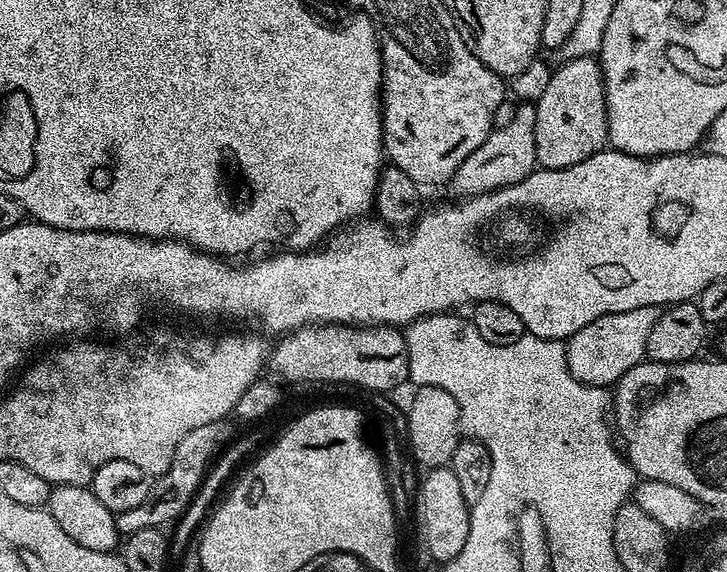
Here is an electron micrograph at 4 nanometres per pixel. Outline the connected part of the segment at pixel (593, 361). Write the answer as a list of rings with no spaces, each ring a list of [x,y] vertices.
[[[642,306],[638,310],[606,314],[590,322],[590,326],[582,326],[578,334],[568,337],[566,341],[568,365],[574,378],[599,388],[615,385],[622,378],[622,374],[626,374],[626,370],[647,357],[646,341],[650,339],[650,330],[654,330],[654,322],[660,314],[660,308]]]

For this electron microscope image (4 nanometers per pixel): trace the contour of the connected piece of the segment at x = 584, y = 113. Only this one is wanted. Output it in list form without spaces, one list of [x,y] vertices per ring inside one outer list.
[[[595,55],[578,57],[573,60],[565,60],[560,64],[561,68],[549,78],[540,92],[540,97],[534,100],[536,105],[536,117],[534,118],[534,146],[536,147],[536,163],[541,168],[565,168],[574,166],[578,162],[586,162],[594,154],[605,151],[608,144],[608,111],[606,110],[606,98],[604,97],[604,75],[600,69],[599,59]]]

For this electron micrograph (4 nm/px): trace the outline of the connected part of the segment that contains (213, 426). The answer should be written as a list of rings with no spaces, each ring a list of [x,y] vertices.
[[[222,419],[218,422],[210,422],[210,426],[198,426],[198,430],[190,430],[190,434],[186,434],[186,438],[178,442],[174,450],[174,458],[170,462],[170,470],[155,477],[152,492],[146,498],[146,502],[142,502],[142,506],[134,506],[134,510],[115,513],[116,529],[119,530],[121,537],[127,538],[130,534],[147,528],[163,529],[164,524],[171,525],[179,521],[192,503],[192,499],[196,497],[196,491],[207,476],[209,468],[233,439],[232,428],[228,423],[227,419]]]

